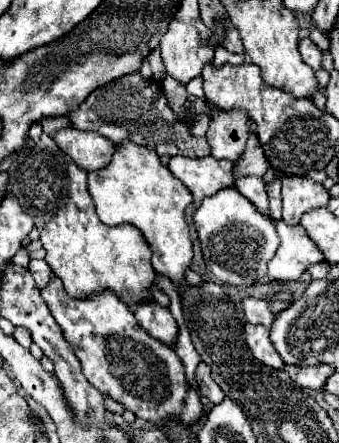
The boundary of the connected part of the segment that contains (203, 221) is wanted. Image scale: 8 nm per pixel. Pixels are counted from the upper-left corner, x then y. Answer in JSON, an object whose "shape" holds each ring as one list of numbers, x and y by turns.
{"shape":[[224,188,216,196,206,198,194,214,194,226,202,244,204,262,220,282,246,288,266,276,268,262,274,258,280,242,276,226,236,188]]}

